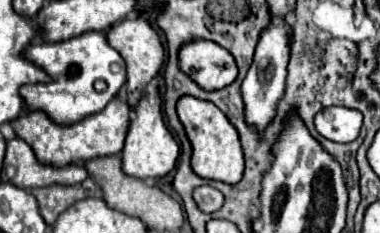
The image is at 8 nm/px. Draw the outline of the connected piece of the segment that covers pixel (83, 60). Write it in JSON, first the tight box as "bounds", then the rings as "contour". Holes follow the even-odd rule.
{"bounds":[20,31,126,125],"contour":[[[88,31],[58,43],[30,43],[24,57],[42,67],[52,77],[52,83],[24,85],[20,89],[22,99],[26,101],[28,109],[46,109],[46,113],[50,113],[54,121],[62,121],[62,125],[70,125],[70,121],[80,121],[90,113],[102,111],[126,81],[124,59],[108,45],[104,33],[100,31]],[[98,81],[106,83],[104,91],[96,91],[94,85]]]}

